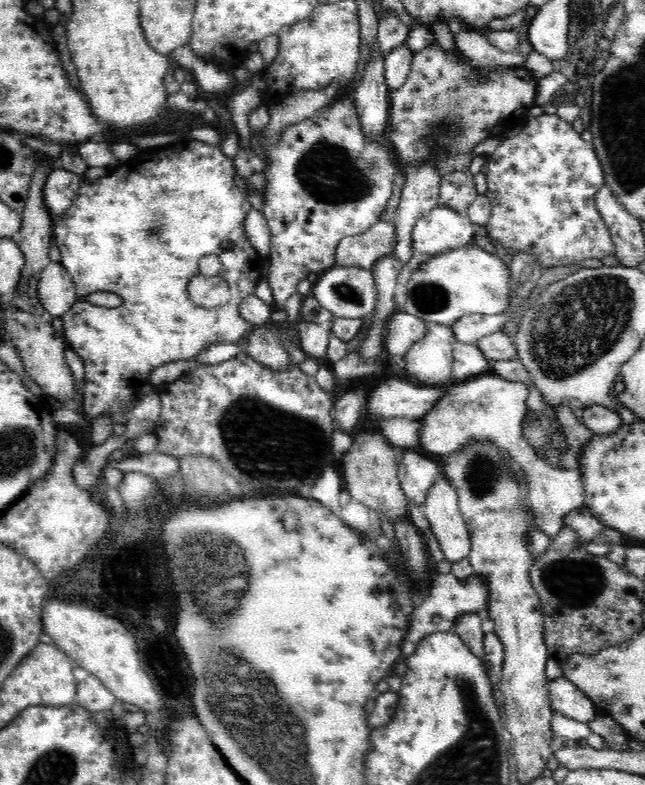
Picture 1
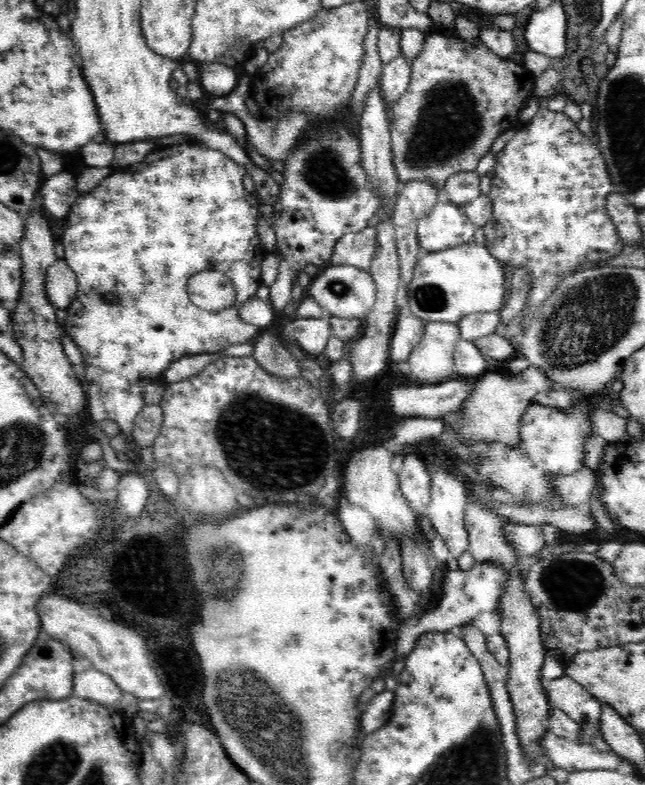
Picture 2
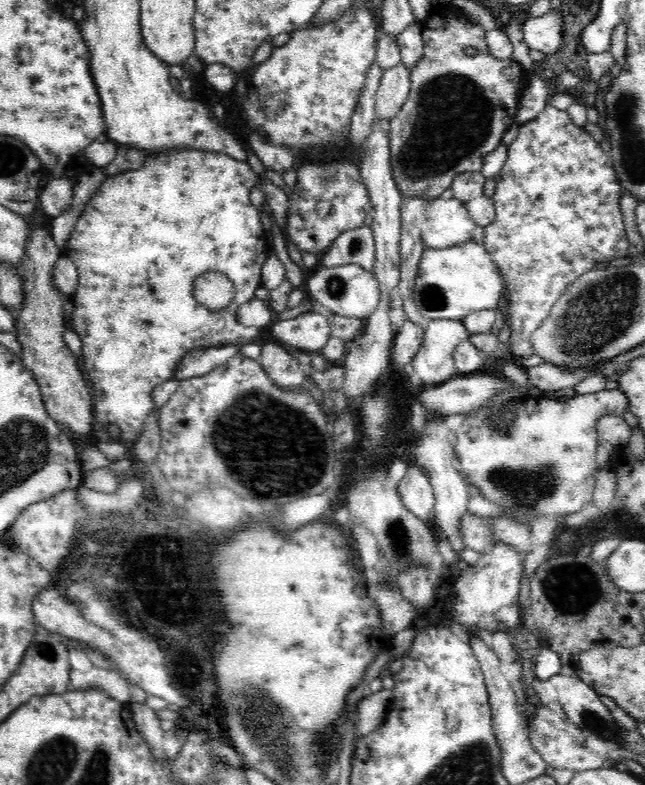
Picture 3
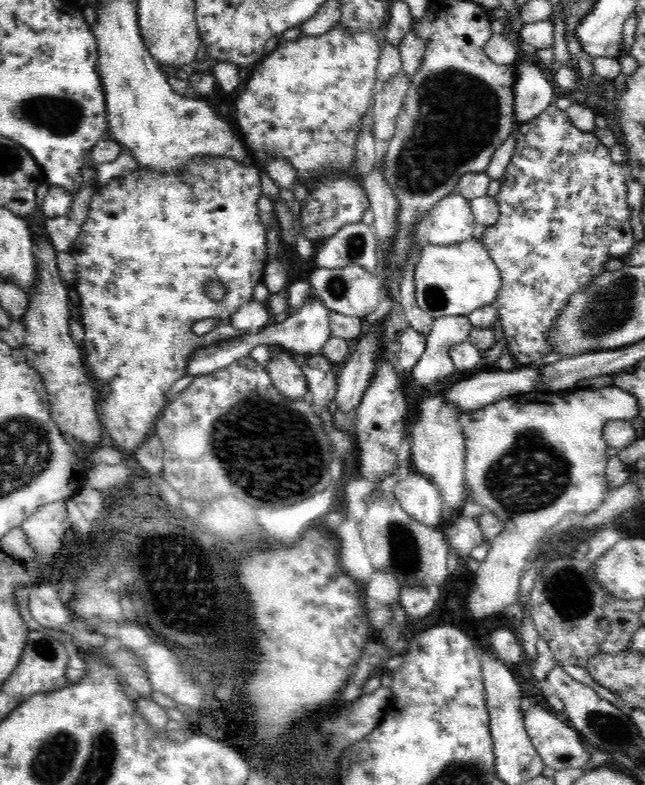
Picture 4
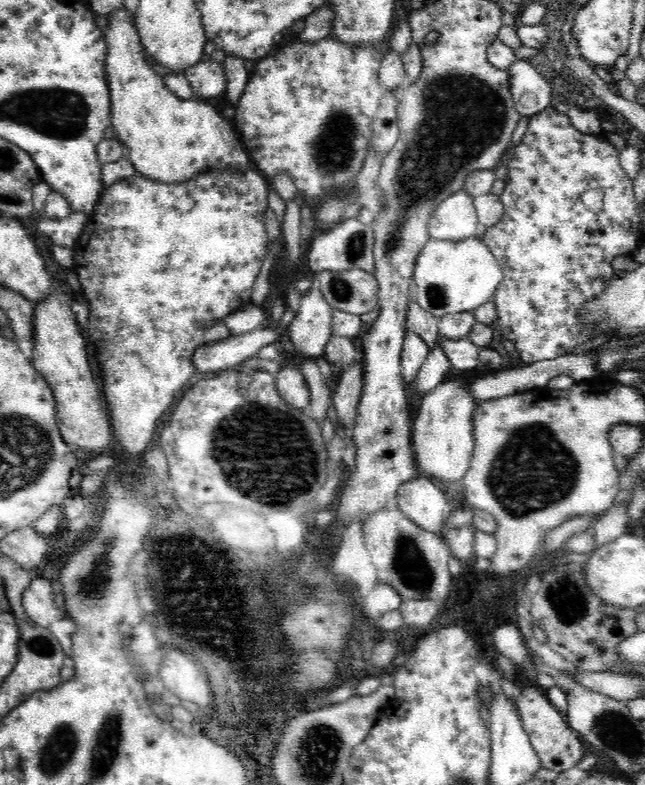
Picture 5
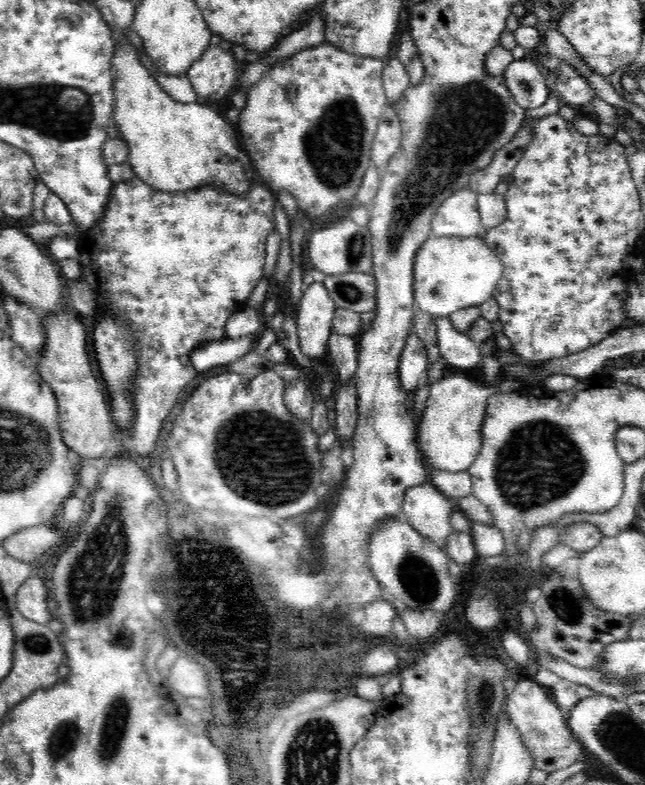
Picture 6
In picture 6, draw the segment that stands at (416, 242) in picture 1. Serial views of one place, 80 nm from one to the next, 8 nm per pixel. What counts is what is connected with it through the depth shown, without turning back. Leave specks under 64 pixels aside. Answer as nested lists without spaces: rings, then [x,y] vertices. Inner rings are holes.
[[[470,187],[457,190],[436,210],[431,223],[434,237],[476,237],[482,227],[477,208],[478,193]]]

